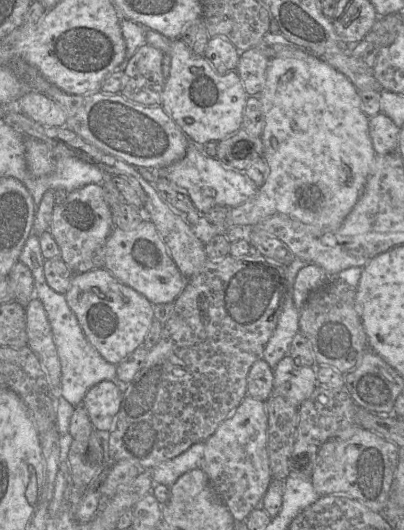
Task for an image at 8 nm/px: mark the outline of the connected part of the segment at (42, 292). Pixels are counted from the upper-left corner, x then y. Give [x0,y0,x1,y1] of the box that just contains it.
[19,233,118,407]

